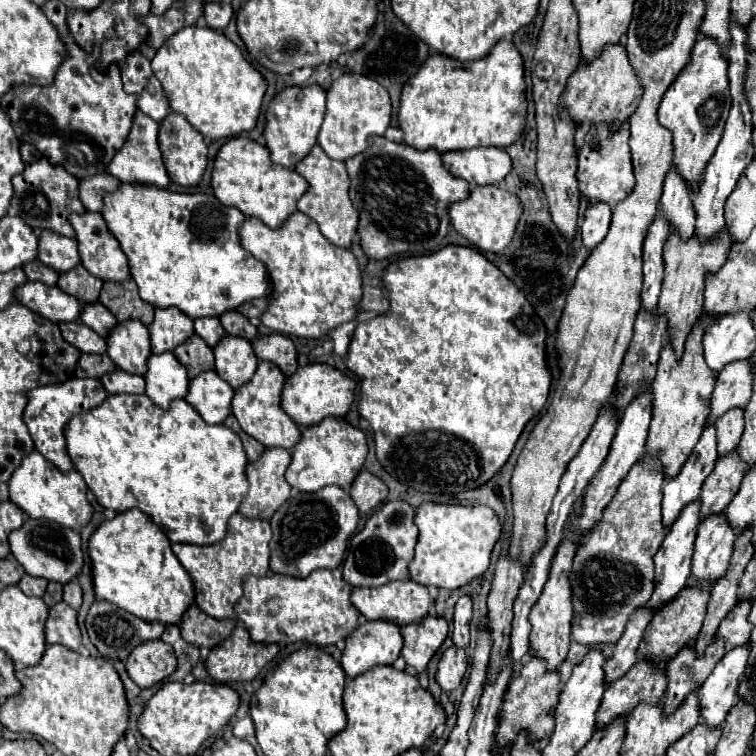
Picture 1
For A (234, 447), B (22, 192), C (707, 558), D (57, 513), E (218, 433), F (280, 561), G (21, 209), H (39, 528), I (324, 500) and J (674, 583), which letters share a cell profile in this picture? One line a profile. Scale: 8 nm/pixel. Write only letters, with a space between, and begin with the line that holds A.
A E
B G
C
D
F I
H
J

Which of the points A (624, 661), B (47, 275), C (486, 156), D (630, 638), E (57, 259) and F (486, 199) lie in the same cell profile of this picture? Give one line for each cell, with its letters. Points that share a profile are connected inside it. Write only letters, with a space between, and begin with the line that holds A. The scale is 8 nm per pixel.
A D
B
C
E
F

